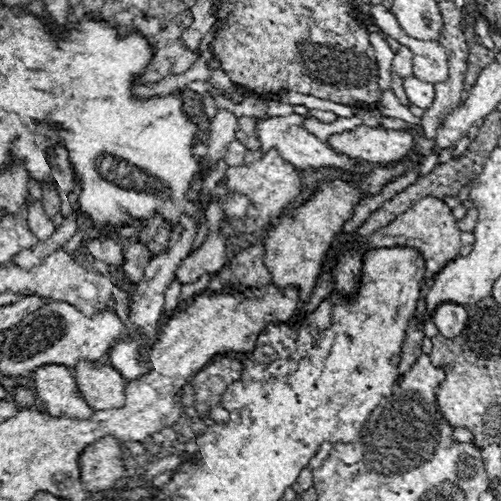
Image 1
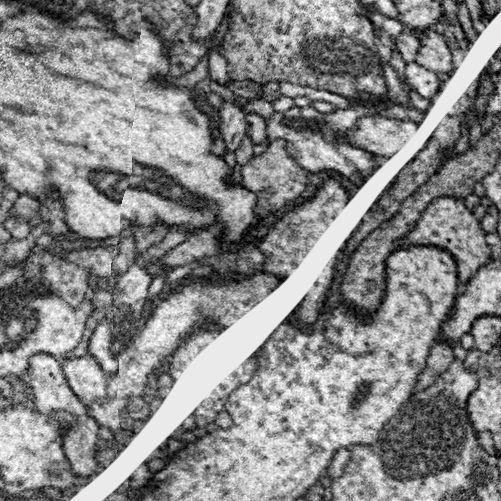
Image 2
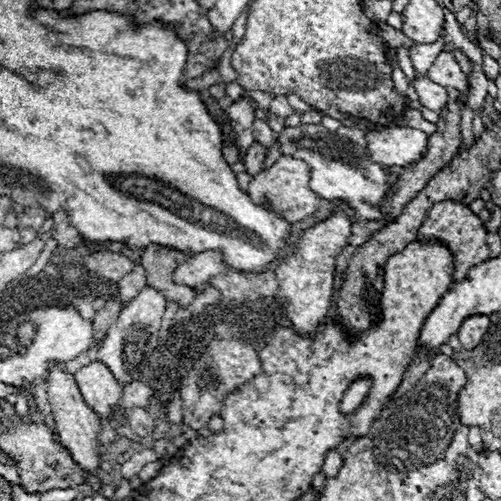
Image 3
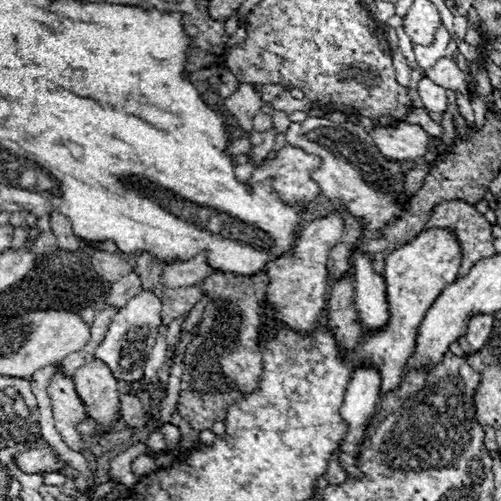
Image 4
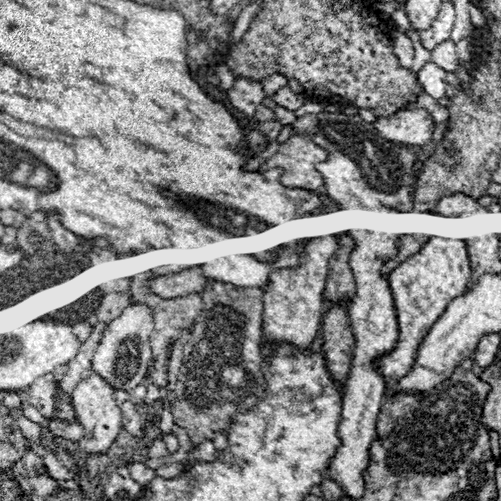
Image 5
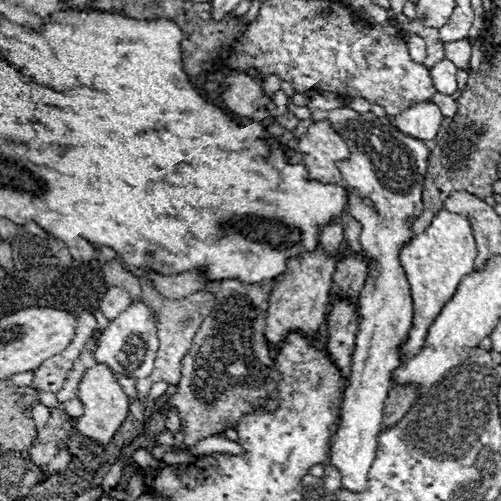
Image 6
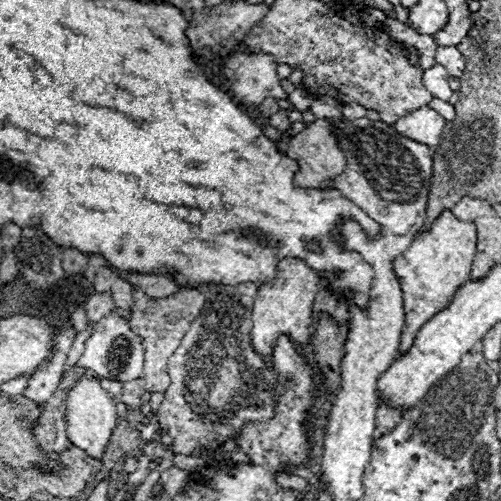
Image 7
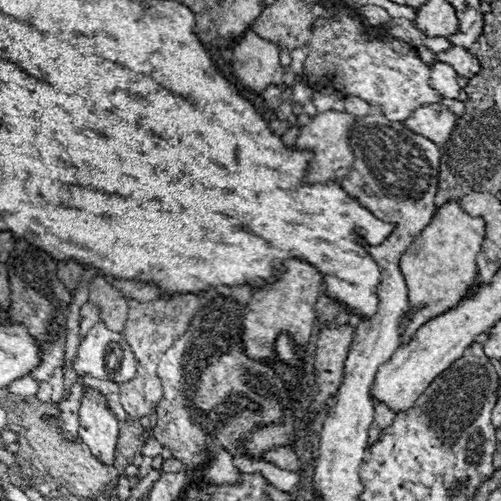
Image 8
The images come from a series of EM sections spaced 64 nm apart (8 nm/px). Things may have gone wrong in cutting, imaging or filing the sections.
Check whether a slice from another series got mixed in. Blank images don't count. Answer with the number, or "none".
none

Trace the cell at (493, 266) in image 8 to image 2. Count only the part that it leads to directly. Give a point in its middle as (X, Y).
(448, 224)

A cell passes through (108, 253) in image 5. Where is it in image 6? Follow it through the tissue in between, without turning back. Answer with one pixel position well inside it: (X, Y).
(114, 273)

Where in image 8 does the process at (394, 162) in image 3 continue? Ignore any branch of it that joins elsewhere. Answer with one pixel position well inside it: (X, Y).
(431, 122)

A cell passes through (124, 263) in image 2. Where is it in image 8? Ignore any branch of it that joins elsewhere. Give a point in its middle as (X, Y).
(90, 315)

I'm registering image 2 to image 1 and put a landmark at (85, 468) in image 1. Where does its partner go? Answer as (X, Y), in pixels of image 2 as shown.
(77, 460)

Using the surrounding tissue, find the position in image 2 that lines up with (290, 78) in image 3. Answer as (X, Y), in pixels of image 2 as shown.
(281, 61)

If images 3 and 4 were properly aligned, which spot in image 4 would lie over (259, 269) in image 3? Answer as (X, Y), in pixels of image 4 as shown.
(252, 264)

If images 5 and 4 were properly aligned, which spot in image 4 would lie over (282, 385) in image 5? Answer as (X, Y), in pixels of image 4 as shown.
(286, 372)

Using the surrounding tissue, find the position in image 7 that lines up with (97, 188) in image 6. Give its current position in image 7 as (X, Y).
(105, 185)

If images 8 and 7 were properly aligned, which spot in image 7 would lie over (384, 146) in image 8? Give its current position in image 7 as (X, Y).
(381, 147)

